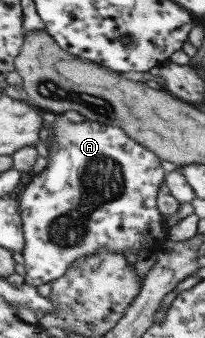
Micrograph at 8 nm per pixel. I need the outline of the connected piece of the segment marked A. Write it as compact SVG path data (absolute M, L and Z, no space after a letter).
M86 119L82 122L57 122L54 121L51 127L47 127L45 131L45 140L48 145L48 156L46 156L46 167L38 174L32 174L31 180L26 184L24 190L17 195L17 203L20 211L22 223L22 234L24 239L23 249L19 252L24 260L23 266L25 274L23 283L28 286L36 287L40 284L46 284L51 280L60 278L68 265L76 260L79 256L89 255L96 252L98 249L105 248L113 253L122 253L124 250L131 250L132 253L141 248L146 248L151 253L158 253L163 244L168 240L167 234L169 227L163 222L163 217L157 209L156 195L159 186L164 184L164 171L160 166L160 159L156 157L147 148L140 146L136 141L128 138L124 131L117 126L100 124Z

